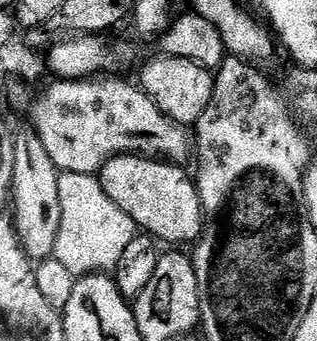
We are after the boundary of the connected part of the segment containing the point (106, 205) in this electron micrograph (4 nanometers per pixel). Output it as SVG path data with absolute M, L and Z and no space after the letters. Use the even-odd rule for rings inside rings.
M61 173L58 198L62 200L62 224L58 230L55 261L60 261L61 268L75 276L115 271L122 252L138 234L134 220L106 196L95 174Z

